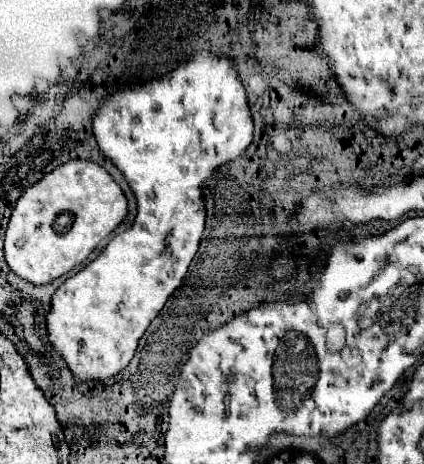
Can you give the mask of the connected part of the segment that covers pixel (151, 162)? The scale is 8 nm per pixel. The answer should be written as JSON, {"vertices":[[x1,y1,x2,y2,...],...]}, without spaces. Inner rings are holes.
{"vertices":[[200,51,200,53,196,53,194,59,190,59,186,63,180,63,174,71,170,71,166,75,154,77,154,79,143,81,138,83,138,85,124,85,124,87,112,91,102,101,102,105,98,107,98,111,96,111,96,115,92,119,92,125,94,125,94,137,96,137,102,153,114,161,114,165,124,173,126,181,130,183,132,191,136,193,138,215,136,215,136,221,134,221,134,225,130,229,126,229,124,233,116,235,92,263,88,263,74,277,66,279,58,287,58,291,54,293,54,297,52,297,52,307,50,307,50,313,46,317,50,341,52,341,54,349,64,357,64,361,68,363,68,367,72,369,72,373,80,381,86,381,86,379,108,379,108,377,116,375,120,369,124,369,132,361,136,345,138,345,138,339,144,335,144,331,150,325,150,321,162,311,166,299,178,289,178,285,182,283,182,279,184,279,184,275,188,271,190,261,194,259,194,255,198,251,198,245,200,245,200,239,202,239,202,231,204,231,204,217,206,217,204,199,202,199,202,191,204,191,206,179,212,175,212,171,218,165,222,165,222,163,226,163,230,159,236,159,252,143,252,135,254,135,254,121,252,121,246,89,244,89,244,85,240,81,240,75,238,75,236,67,234,67,234,61,230,57,226,57,226,55,214,55,212,51]]}

